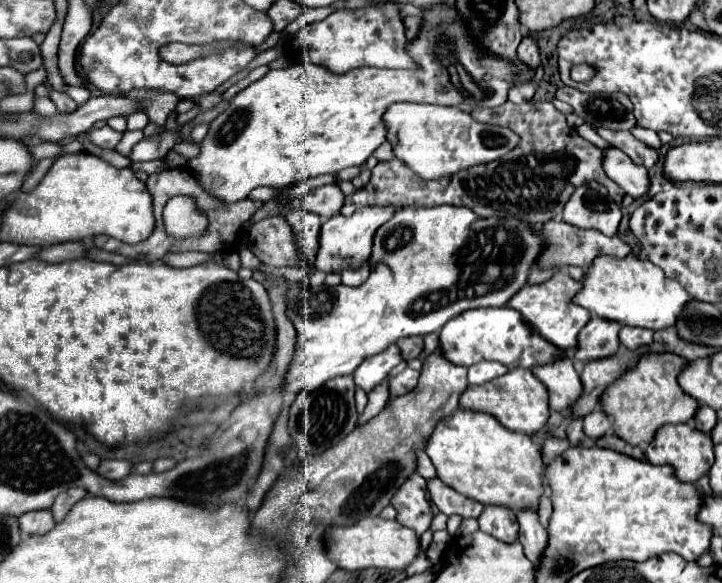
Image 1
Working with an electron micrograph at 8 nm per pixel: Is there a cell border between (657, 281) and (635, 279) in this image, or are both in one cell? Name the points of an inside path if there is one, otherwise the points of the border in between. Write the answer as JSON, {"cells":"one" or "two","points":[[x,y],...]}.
{"cells":"one","points":[[646,276]]}

